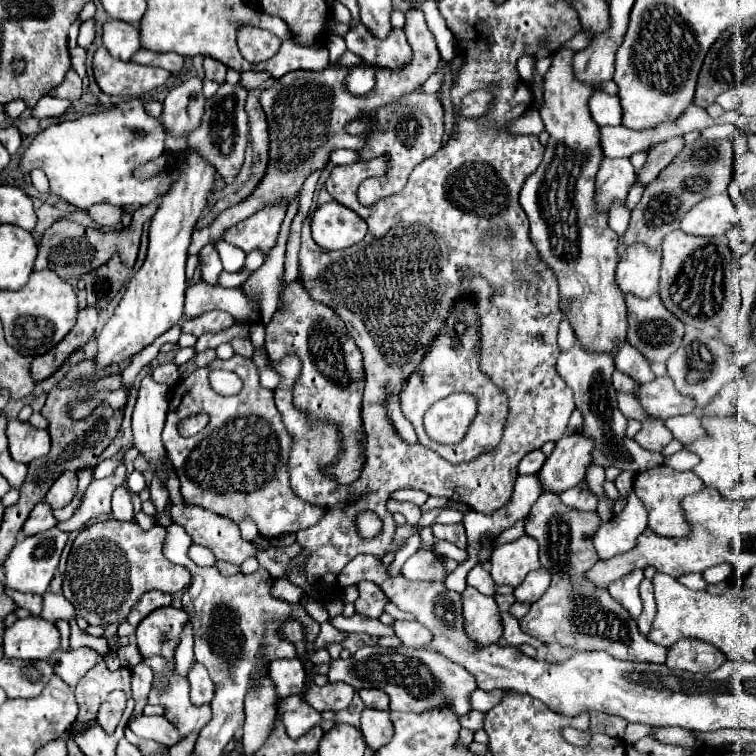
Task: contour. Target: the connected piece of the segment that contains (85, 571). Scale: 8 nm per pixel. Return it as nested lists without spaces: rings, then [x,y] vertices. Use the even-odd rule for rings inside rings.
[[[96,521],[90,527],[84,527],[72,543],[72,551],[68,557],[66,577],[64,577],[64,597],[78,609],[80,617],[84,617],[90,625],[120,625],[126,621],[132,607],[146,591],[162,591],[162,593],[178,593],[190,585],[190,571],[186,567],[170,563],[164,553],[164,537],[166,527],[154,525],[150,531],[144,531],[136,521]]]

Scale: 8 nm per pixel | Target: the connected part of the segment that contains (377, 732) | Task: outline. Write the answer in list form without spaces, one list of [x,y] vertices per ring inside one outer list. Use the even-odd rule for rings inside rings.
[[[364,709],[360,713],[360,729],[372,751],[380,749],[380,745],[386,745],[392,739],[392,721],[388,721],[386,711]]]

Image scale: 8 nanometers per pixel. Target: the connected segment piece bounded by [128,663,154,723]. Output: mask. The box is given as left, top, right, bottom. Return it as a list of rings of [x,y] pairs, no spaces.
[[[140,663],[140,665],[132,667],[132,697],[136,701],[136,707],[134,707],[134,713],[128,719],[128,723],[136,717],[142,717],[142,709],[148,703],[148,693],[150,693],[150,687],[152,687],[152,679],[154,679],[152,669],[146,663]]]

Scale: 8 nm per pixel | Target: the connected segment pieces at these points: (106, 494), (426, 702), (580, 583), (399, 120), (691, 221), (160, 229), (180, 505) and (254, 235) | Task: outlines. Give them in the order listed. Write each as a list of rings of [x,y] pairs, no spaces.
[[[124,461],[118,463],[116,471],[106,477],[106,479],[94,479],[84,495],[84,501],[82,501],[82,507],[78,513],[74,513],[72,519],[68,521],[62,521],[58,523],[60,529],[64,529],[66,533],[70,531],[76,531],[80,527],[84,527],[88,521],[100,517],[100,515],[106,515],[110,513],[110,499],[112,499],[112,491],[120,485],[124,485],[124,477],[126,477],[126,465]]]
[[[368,645],[358,649],[350,659],[332,659],[328,669],[330,683],[348,683],[356,691],[364,687],[382,689],[390,697],[390,709],[422,713],[424,709],[434,709],[440,705],[452,705],[456,715],[470,711],[468,695],[476,689],[476,679],[464,667],[452,663],[444,655],[428,655],[428,649],[412,649],[400,645],[396,649],[386,649],[380,645]]]
[[[542,491],[540,499],[530,511],[526,535],[538,541],[540,563],[550,571],[552,583],[546,595],[522,617],[520,629],[542,643],[560,643],[562,647],[576,651],[606,651],[624,661],[664,663],[666,649],[640,635],[636,621],[616,599],[612,599],[608,589],[594,585],[586,577],[586,571],[598,561],[592,545],[592,535],[598,527],[598,513],[580,513],[576,509],[568,509],[556,493]]]
[[[414,91],[412,95],[404,97],[396,105],[388,105],[380,109],[380,119],[376,129],[368,135],[368,145],[364,151],[360,151],[362,159],[372,159],[378,155],[386,155],[388,161],[388,173],[384,179],[372,179],[364,181],[358,189],[358,201],[362,205],[374,205],[380,199],[386,199],[388,195],[400,193],[408,181],[408,175],[412,169],[422,163],[424,159],[432,157],[440,147],[442,147],[442,133],[444,133],[444,123],[442,123],[442,103],[438,93],[436,95],[426,95],[422,91]]]
[[[724,193],[706,197],[700,205],[694,205],[680,223],[680,229],[696,237],[722,237],[736,225],[736,221],[738,213],[734,201]]]
[[[186,149],[182,165],[178,169],[176,181],[170,185],[166,195],[160,201],[158,211],[150,221],[150,247],[144,265],[130,279],[128,289],[116,307],[114,317],[104,325],[98,333],[98,353],[94,357],[98,369],[106,365],[114,365],[126,359],[132,359],[146,345],[150,345],[156,337],[166,333],[170,327],[178,323],[182,317],[184,291],[188,287],[184,267],[186,267],[186,251],[190,245],[190,235],[196,227],[198,217],[208,205],[208,197],[214,189],[216,167],[204,159],[198,151]]]
[[[172,467],[168,469],[166,487],[168,487],[170,499],[174,503],[172,505],[172,519],[186,529],[186,533],[192,537],[194,543],[208,547],[218,561],[228,561],[232,565],[240,565],[244,559],[254,557],[254,543],[246,543],[240,537],[240,529],[236,523],[228,523],[228,521],[224,521],[224,517],[216,517],[214,513],[208,513],[196,505],[184,505],[184,501],[180,501],[180,483],[178,483],[178,477]]]
[[[286,203],[264,205],[254,215],[228,229],[228,233],[224,233],[224,241],[234,247],[240,247],[244,253],[258,249],[264,257],[268,257],[268,253],[278,241],[286,209]]]

